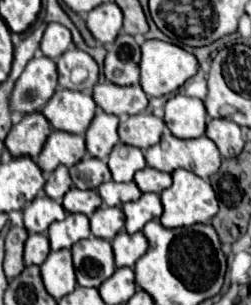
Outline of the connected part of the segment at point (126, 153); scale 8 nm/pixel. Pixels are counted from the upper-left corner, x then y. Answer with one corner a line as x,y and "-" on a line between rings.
119,142
109,154
109,170
115,182
131,182
133,174
145,166
147,164
145,164
143,152
135,146
127,146

